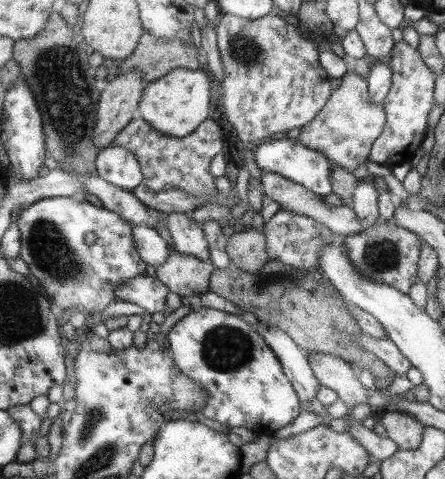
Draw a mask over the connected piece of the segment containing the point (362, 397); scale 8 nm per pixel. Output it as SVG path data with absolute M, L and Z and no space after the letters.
M321 352L306 354L313 375L319 379L321 386L337 392L350 409L359 403L367 403L370 391L359 381L347 360Z

